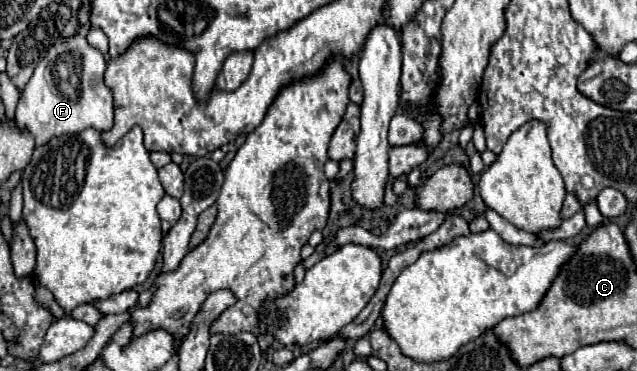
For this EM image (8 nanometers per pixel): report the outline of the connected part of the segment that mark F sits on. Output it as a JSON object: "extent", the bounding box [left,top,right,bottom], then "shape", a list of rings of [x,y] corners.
{"extent":[16,35,114,147],"shape":[[[74,35],[64,43],[54,43],[42,63],[36,65],[16,105],[18,129],[32,133],[36,147],[46,145],[52,137],[80,133],[88,127],[98,131],[108,131],[112,127],[114,99],[112,91],[104,85],[106,65],[100,65],[100,61],[104,61],[102,53],[90,47],[84,37]]]}

